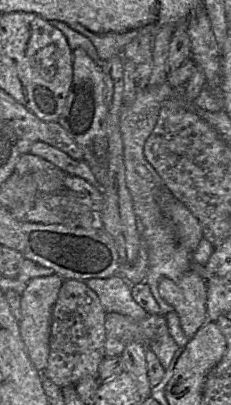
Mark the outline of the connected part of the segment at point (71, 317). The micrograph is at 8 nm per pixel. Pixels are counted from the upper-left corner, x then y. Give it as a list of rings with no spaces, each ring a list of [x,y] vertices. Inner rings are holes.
[[[65,280],[54,308],[51,349],[43,376],[60,388],[75,385],[87,376],[98,376],[99,367],[107,357],[106,316],[99,296],[84,282]]]

